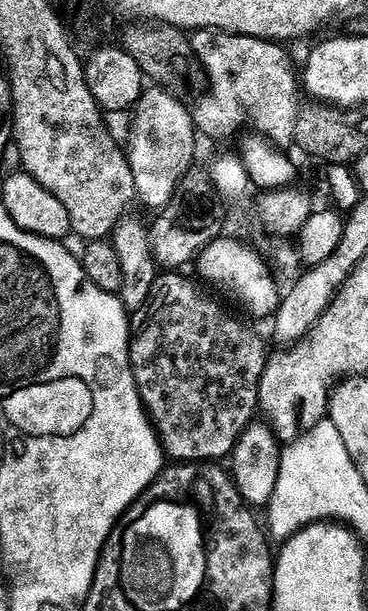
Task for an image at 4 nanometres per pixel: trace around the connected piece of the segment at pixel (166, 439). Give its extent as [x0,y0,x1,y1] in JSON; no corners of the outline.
[132,277,270,464]

